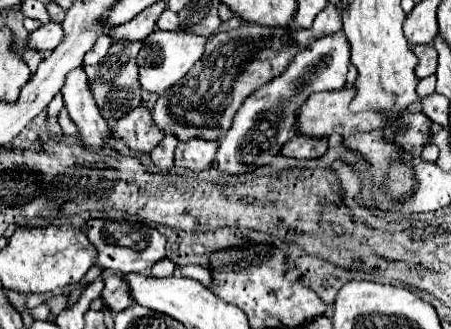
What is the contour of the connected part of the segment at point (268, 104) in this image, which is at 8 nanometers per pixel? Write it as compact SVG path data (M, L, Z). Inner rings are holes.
M341 30L311 42L305 50L299 50L295 60L287 66L287 70L281 76L277 76L275 80L253 92L239 108L237 116L233 118L231 130L221 140L217 150L215 164L219 172L229 176L239 176L271 164L273 156L277 156L283 144L293 136L295 110L313 92L341 90L345 86L347 66L349 66L349 40Z

